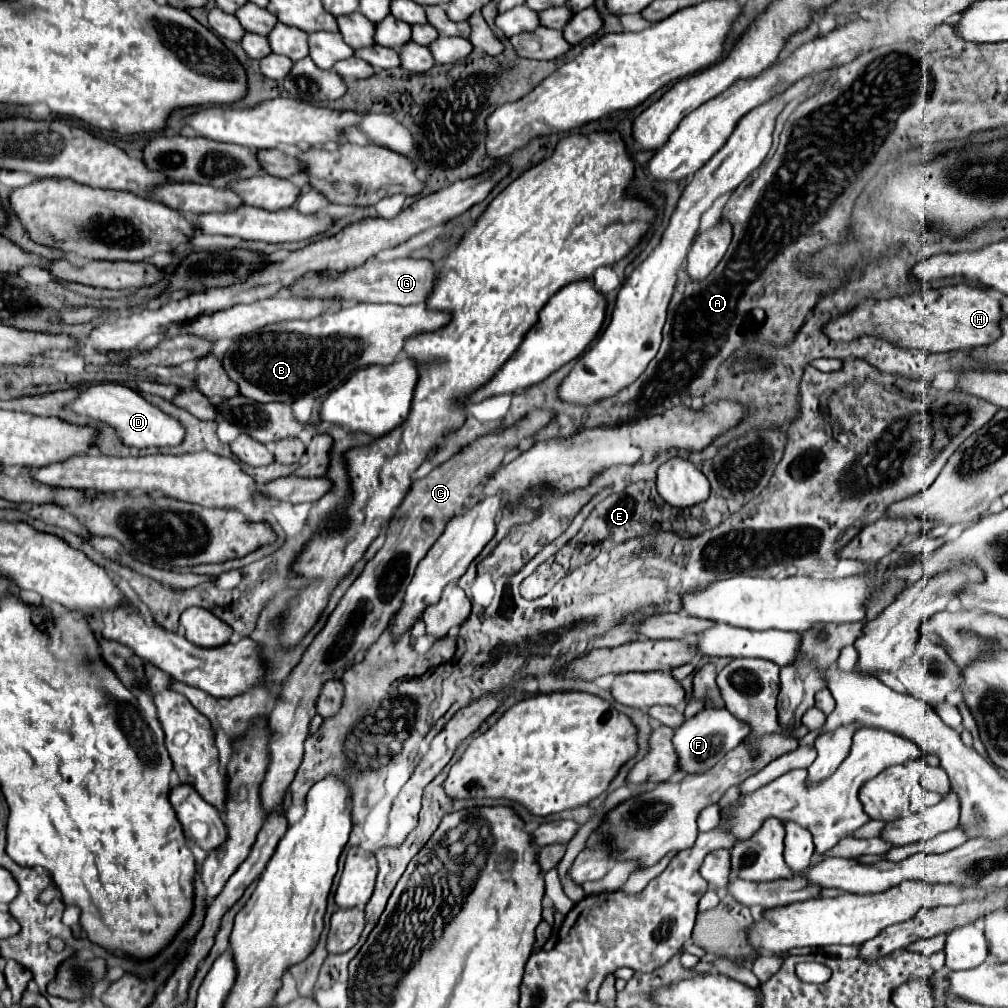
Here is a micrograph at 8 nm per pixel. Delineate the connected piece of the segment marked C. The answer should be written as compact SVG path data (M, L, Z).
M532 410L512 426L502 426L498 434L486 434L468 446L464 446L458 454L454 454L444 464L436 466L428 476L416 480L406 494L404 502L396 508L392 522L388 526L388 536L384 546L368 560L364 572L354 580L348 588L336 610L328 616L324 628L312 640L308 650L304 652L298 666L290 672L290 676L282 684L280 698L276 702L276 710L270 714L272 732L280 732L280 740L270 744L272 760L262 782L262 804L266 814L278 810L282 806L284 794L294 780L300 760L304 756L304 740L308 736L310 710L316 706L320 690L328 680L340 680L342 674L356 662L362 662L366 648L372 646L380 634L388 628L392 614L400 608L406 586L410 584L418 562L426 556L430 546L436 542L446 522L462 510L462 504L476 492L476 488L486 480L494 470L500 468L504 456L510 450L524 446L538 430L546 428L554 420L554 412L550 410Z

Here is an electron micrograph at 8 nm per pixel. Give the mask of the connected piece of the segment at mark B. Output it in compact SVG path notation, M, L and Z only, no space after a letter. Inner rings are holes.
M356 304L306 322L290 320L264 326L236 340L224 354L222 364L240 386L240 394L252 400L292 404L302 396L322 398L342 386L358 368L392 364L406 340L422 332L440 330L450 318L450 312L430 310L426 304Z

